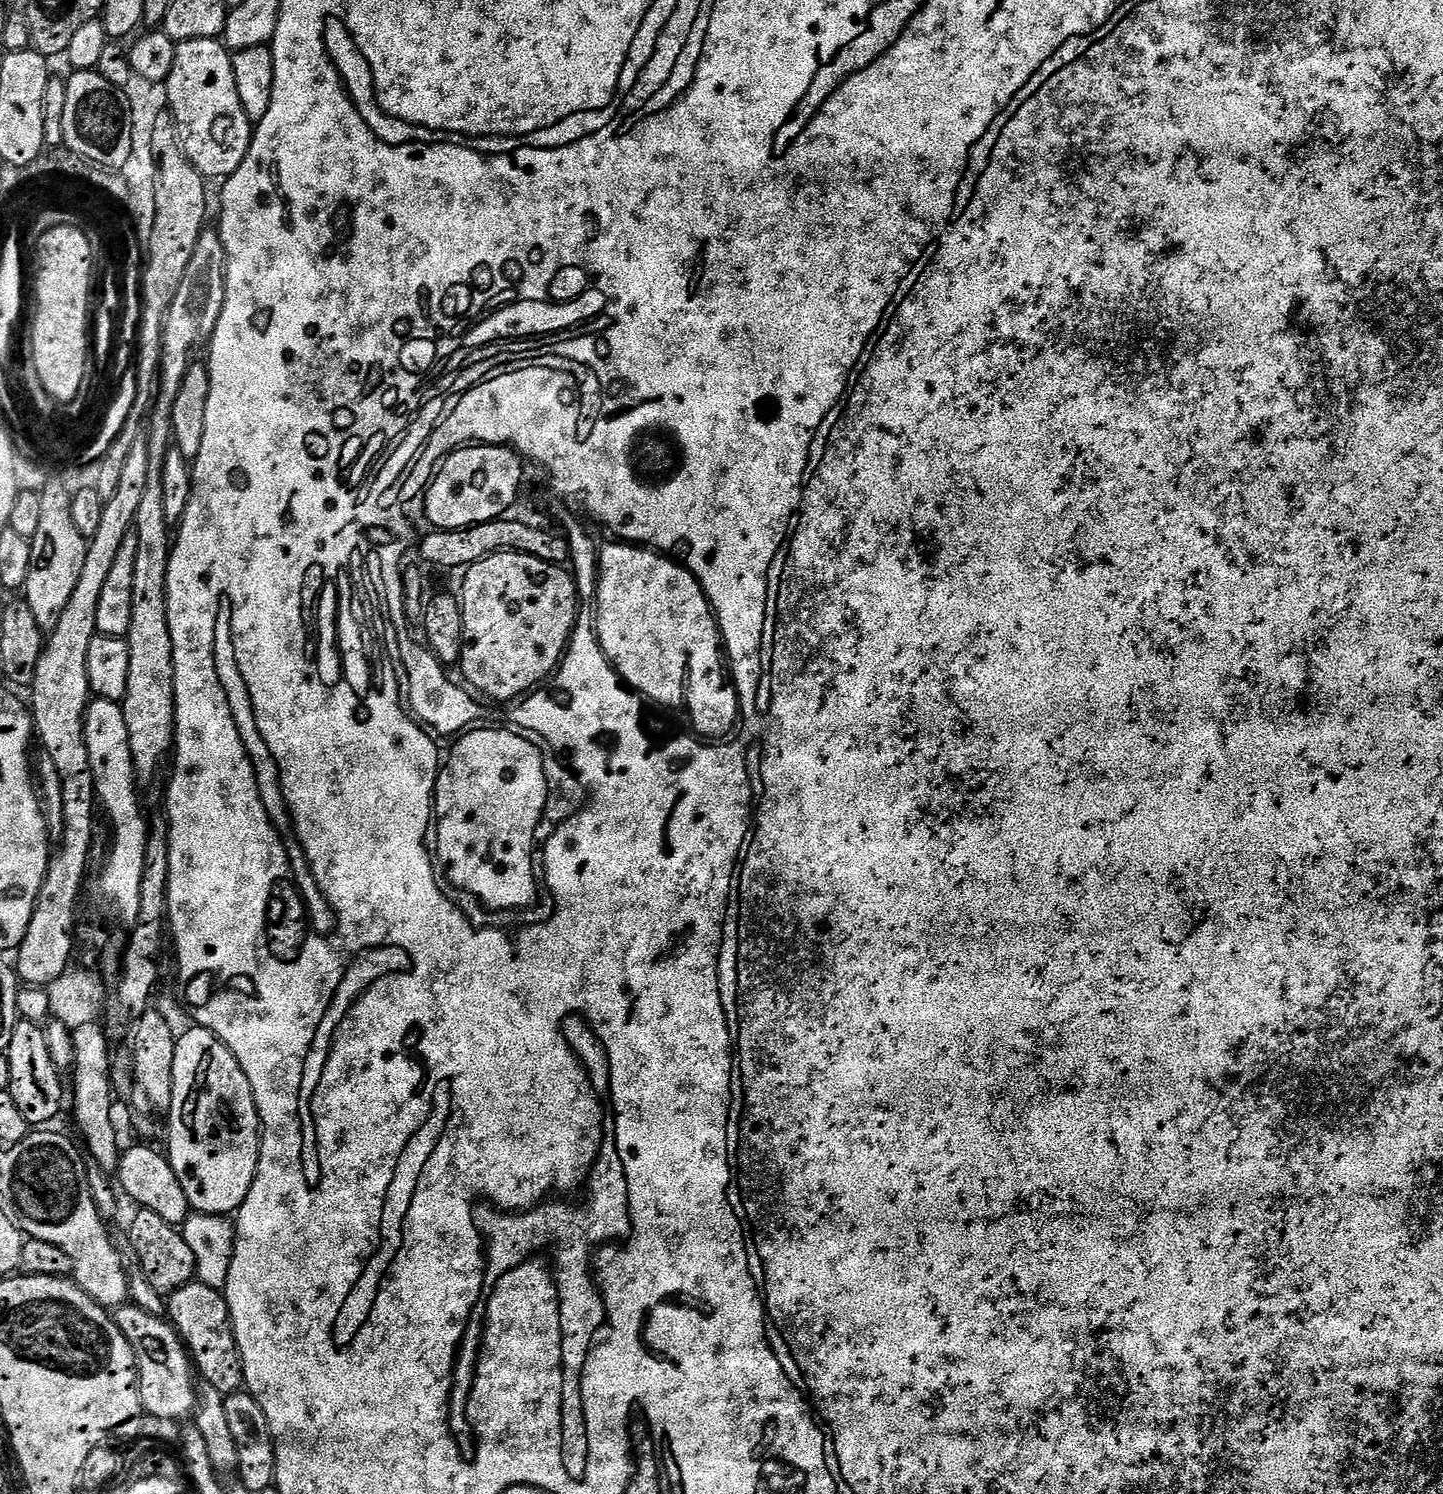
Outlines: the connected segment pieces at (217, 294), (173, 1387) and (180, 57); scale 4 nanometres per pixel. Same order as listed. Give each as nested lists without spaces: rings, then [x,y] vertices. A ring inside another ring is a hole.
[[[204,230],[198,238],[197,246],[194,248],[193,257],[190,258],[189,266],[186,268],[185,277],[182,278],[181,284],[178,286],[178,294],[174,294],[174,302],[168,308],[168,314],[164,318],[164,347],[160,350],[160,370],[158,373],[158,391],[154,399],[154,405],[150,411],[150,421],[146,426],[146,439],[148,441],[148,449],[150,450],[150,478],[146,482],[146,494],[142,498],[142,503],[138,506],[138,514],[136,515],[136,523],[134,531],[138,534],[138,555],[134,557],[134,598],[132,599],[132,609],[130,610],[130,630],[127,634],[128,649],[130,650],[130,683],[126,686],[126,698],[122,701],[124,717],[126,718],[126,730],[130,730],[130,750],[132,751],[132,761],[136,767],[136,778],[141,785],[148,784],[160,772],[160,767],[164,763],[169,763],[170,757],[174,752],[176,742],[176,687],[174,686],[174,646],[170,638],[170,622],[168,621],[168,567],[170,566],[170,554],[174,543],[173,537],[170,535],[170,526],[166,522],[166,513],[164,504],[162,503],[162,468],[166,462],[166,454],[168,449],[173,447],[172,439],[172,411],[174,410],[174,402],[178,399],[178,390],[182,390],[182,382],[186,378],[186,374],[192,368],[196,351],[200,347],[207,345],[212,339],[214,330],[218,326],[218,318],[222,318],[222,306],[226,302],[226,282],[228,281],[228,255],[224,249],[223,242],[220,241],[219,231]]]
[[[131,1302],[115,1309],[114,1319],[134,1350],[145,1413],[175,1422],[191,1417],[198,1408],[198,1380],[194,1375],[194,1361],[180,1333],[164,1316],[143,1312]]]
[[[219,39],[179,41],[176,45],[173,69],[170,70],[166,85],[168,108],[176,120],[180,145],[188,156],[188,160],[205,178],[211,178],[211,176],[227,178],[234,175],[238,166],[242,166],[252,145],[254,124],[248,119],[246,110],[242,106],[242,98],[238,98],[238,86],[234,82],[232,52]]]

